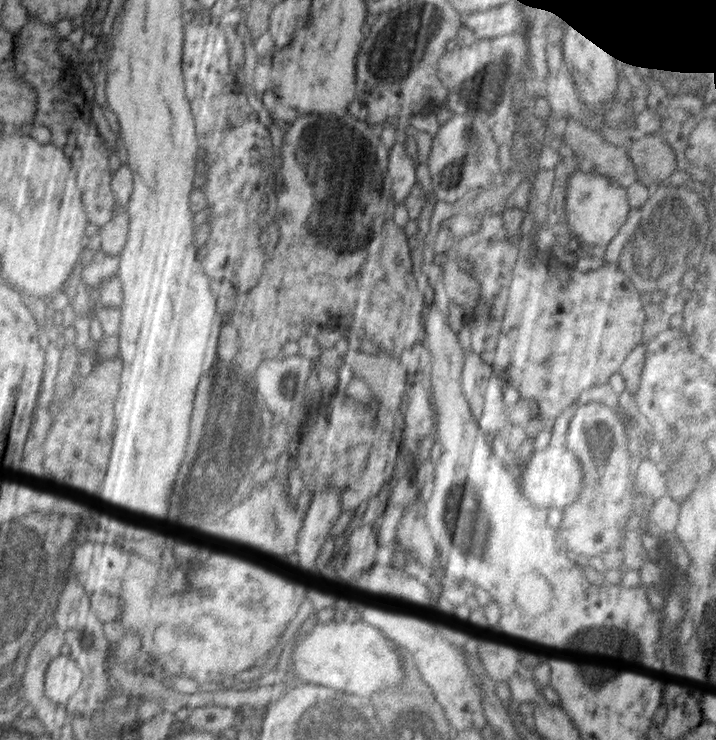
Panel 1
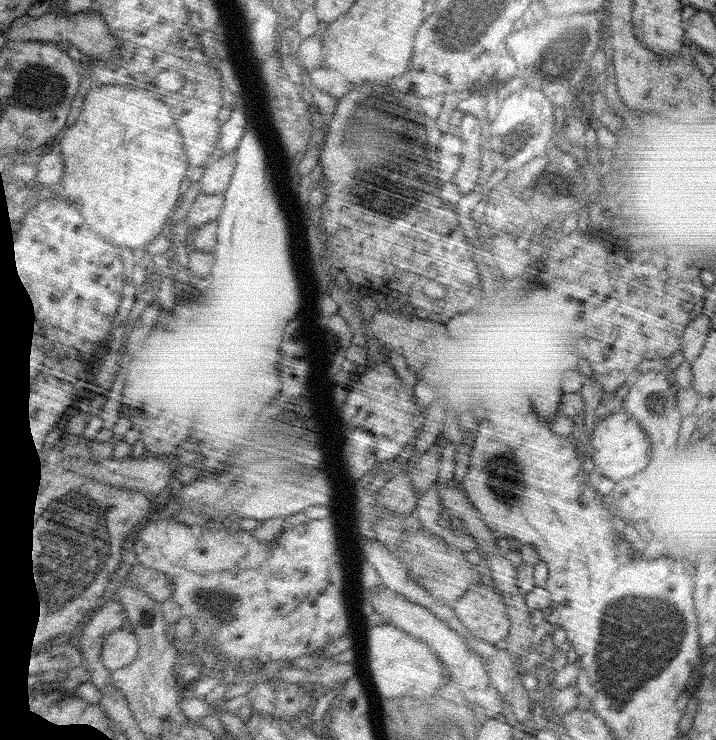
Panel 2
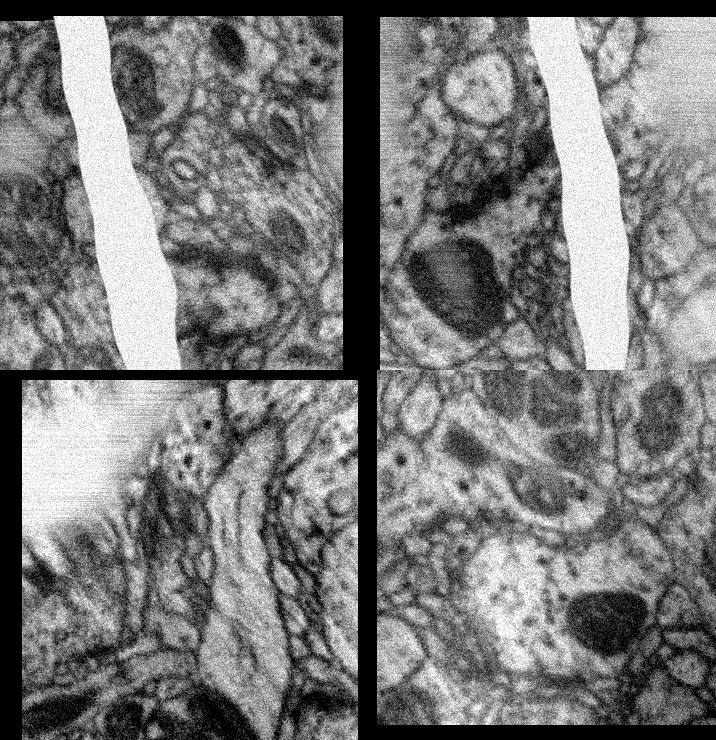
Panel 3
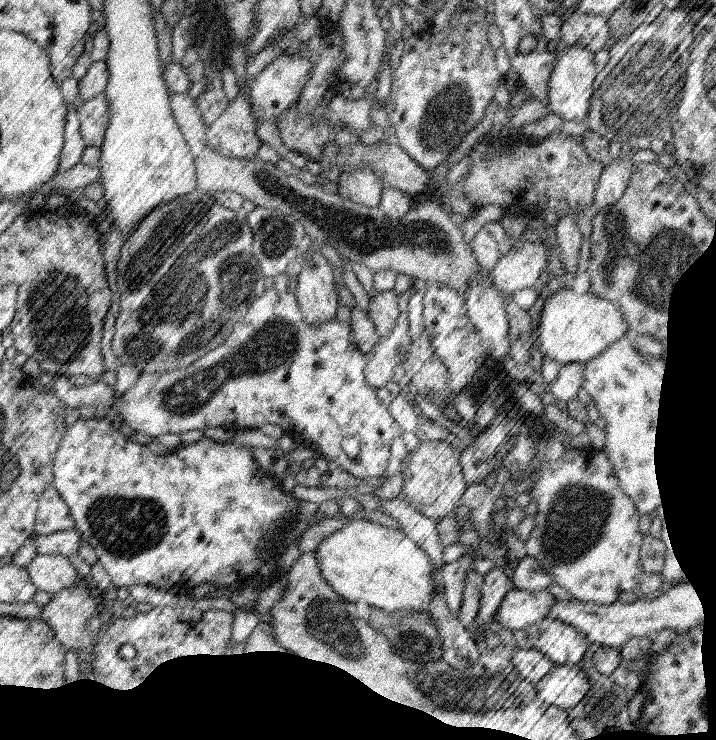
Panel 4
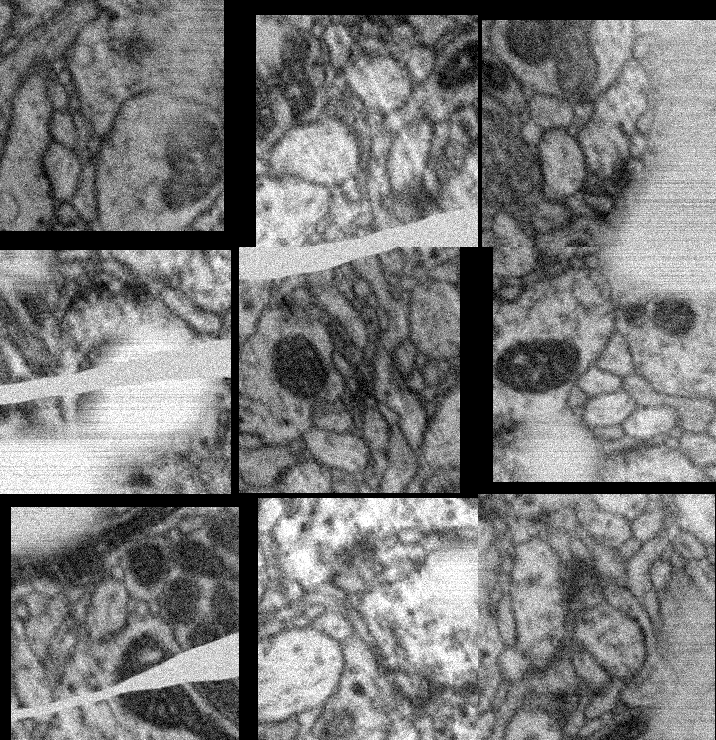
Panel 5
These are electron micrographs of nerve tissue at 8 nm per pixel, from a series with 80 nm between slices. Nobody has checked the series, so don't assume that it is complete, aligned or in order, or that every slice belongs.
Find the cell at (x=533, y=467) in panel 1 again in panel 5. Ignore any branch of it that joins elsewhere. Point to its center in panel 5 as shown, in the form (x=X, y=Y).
(x=326, y=152)

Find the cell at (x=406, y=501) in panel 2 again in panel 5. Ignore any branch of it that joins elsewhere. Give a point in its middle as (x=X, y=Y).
(x=31, y=688)

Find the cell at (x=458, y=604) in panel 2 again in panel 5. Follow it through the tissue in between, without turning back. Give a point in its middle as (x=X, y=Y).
(x=439, y=320)

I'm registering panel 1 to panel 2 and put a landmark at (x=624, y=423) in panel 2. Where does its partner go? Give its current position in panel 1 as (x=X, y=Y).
(x=571, y=454)

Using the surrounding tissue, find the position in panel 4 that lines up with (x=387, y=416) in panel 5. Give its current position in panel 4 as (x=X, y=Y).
(x=488, y=569)

